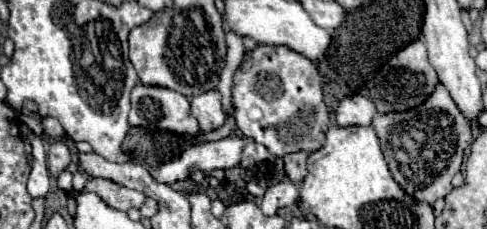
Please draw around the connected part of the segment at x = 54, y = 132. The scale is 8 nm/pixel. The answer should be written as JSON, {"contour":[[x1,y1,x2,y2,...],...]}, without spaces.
{"contour":[[45,117,41,123,43,123,43,127,45,127,45,135,47,135,47,137,59,139,59,137,63,137,63,135,65,135,63,125,61,125,55,117]]}

